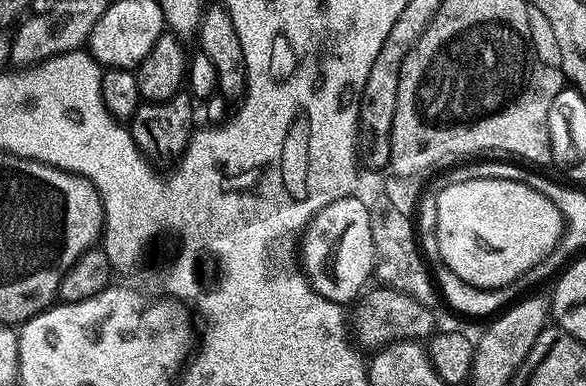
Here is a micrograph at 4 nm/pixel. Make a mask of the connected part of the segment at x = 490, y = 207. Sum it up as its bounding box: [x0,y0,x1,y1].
[436,180,564,288]

